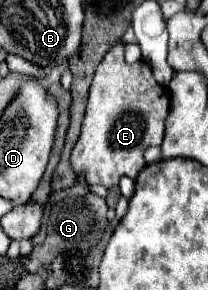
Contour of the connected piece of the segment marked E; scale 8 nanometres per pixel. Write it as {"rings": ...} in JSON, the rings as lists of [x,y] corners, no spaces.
{"rings":[[[119,41],[99,63],[89,89],[81,135],[71,153],[75,173],[85,173],[89,185],[101,183],[107,189],[117,185],[121,175],[131,179],[139,175],[139,171],[147,165],[143,153],[147,147],[163,141],[165,119],[169,115],[169,91],[155,81],[147,63],[137,61],[129,65],[123,55],[125,43]]]}

